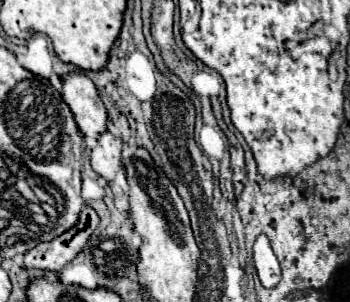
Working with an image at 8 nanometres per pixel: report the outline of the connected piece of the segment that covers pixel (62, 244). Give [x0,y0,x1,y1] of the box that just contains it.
[24,207,98,271]

